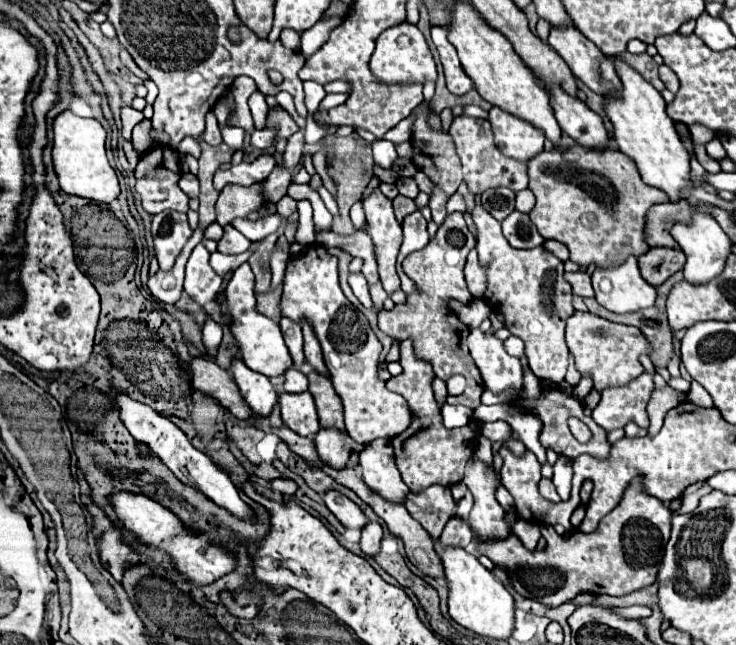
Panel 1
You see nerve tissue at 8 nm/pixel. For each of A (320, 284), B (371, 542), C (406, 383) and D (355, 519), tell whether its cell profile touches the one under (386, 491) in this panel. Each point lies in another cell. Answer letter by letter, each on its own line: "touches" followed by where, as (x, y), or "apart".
A: touches (378, 438)
B: apart
C: touches (397, 467)
D: apart

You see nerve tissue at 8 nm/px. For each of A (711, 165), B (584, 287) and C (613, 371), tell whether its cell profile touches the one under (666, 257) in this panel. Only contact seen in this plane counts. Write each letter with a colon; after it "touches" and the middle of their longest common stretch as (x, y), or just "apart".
A: apart
B: apart
C: apart

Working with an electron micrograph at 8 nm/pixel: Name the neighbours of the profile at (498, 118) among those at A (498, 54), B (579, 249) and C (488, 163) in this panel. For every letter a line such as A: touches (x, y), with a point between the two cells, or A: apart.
A: touches (522, 119)
B: touches (534, 156)
C: touches (499, 149)

